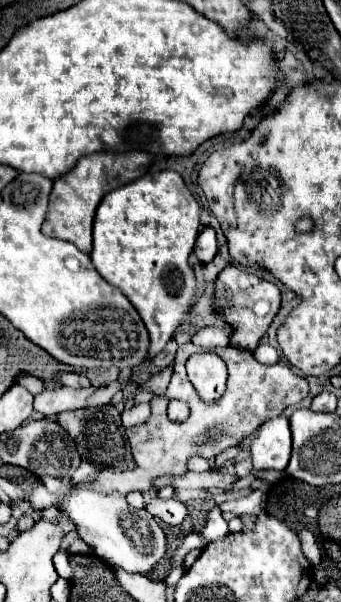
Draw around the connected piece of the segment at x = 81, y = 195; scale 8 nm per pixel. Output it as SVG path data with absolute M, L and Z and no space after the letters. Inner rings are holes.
M146 151L114 153L114 155L96 153L96 155L82 157L70 173L54 181L54 187L50 193L50 209L46 215L46 223L42 225L42 233L54 239L70 241L80 251L90 253L92 251L92 223L94 223L94 213L96 213L98 203L108 191L142 177L152 165L152 159L154 157Z

